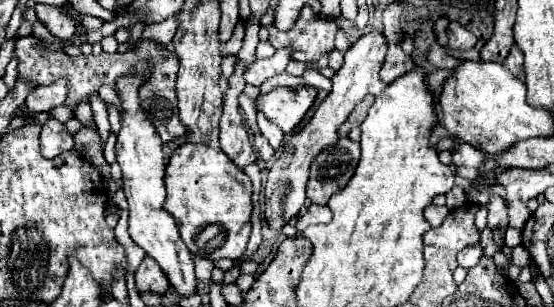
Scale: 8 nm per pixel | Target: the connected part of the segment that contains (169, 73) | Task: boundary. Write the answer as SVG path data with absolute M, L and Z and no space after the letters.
M34 36L22 38L16 44L18 54L18 80L30 80L32 84L52 84L54 80L66 76L68 78L68 100L66 106L74 110L74 106L80 100L88 100L92 92L98 90L102 84L114 86L114 80L122 74L136 74L136 76L148 76L144 86L140 88L142 96L142 106L146 114L150 116L152 124L156 126L160 138L164 144L170 144L176 138L186 136L186 126L180 124L178 118L178 100L176 100L176 74L178 74L178 58L170 50L160 50L154 40L144 40L140 42L134 50L126 52L116 52L116 54L106 54L102 52L100 56L96 54L80 54L80 56L70 56L66 52L46 52L46 48L34 48Z

